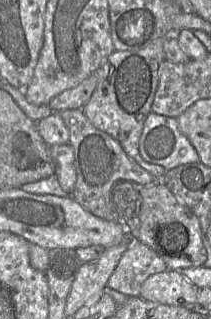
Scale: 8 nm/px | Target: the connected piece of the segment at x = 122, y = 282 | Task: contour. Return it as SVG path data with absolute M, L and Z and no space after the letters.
M129 239L127 247L107 287L123 293L127 297L140 296L143 282L151 275L167 270L163 259L145 244Z

